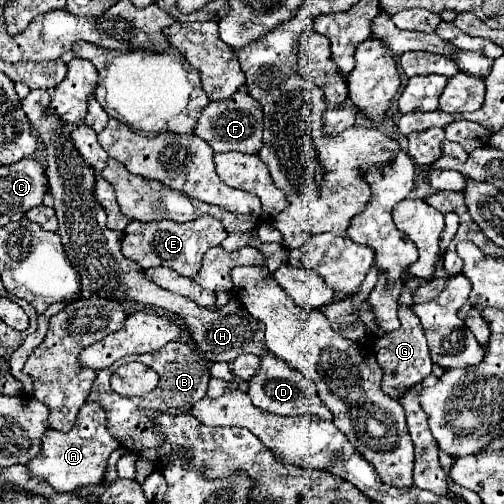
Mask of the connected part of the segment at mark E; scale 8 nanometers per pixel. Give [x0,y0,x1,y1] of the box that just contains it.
[122,216,226,278]

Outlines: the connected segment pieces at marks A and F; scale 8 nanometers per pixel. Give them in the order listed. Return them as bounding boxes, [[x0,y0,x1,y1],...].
[[28,402,120,492],[194,92,264,154]]

